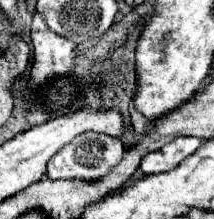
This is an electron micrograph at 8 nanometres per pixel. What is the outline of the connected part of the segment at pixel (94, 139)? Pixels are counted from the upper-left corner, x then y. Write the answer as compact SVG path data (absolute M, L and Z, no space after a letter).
M97 132L79 134L75 140L71 140L71 144L61 148L59 154L55 154L49 160L47 176L51 180L59 180L59 178L65 178L65 180L99 180L111 168L115 168L115 164L119 164L123 152L125 152L125 146L119 138L111 138L107 134L97 134Z

